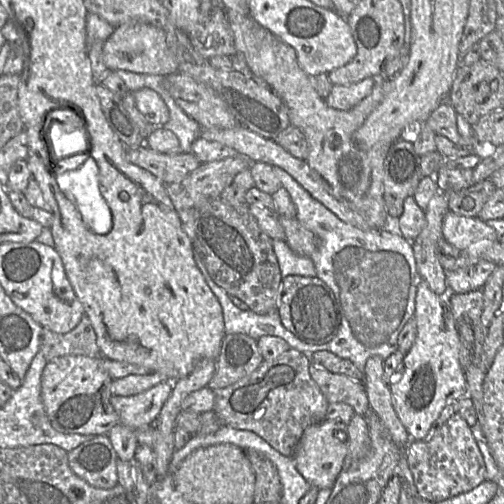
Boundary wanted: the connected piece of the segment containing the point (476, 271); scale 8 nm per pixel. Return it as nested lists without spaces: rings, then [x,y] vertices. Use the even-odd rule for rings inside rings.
[[[480,260],[466,268],[447,271],[449,292],[464,294],[473,290],[481,290],[496,267],[492,262]]]

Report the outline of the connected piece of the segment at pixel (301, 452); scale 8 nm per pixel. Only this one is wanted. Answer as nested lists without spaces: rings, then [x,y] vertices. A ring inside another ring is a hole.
[[[323,420],[309,426],[299,440],[292,456],[298,472],[318,489],[332,489],[344,467],[348,454],[348,425],[340,420]]]

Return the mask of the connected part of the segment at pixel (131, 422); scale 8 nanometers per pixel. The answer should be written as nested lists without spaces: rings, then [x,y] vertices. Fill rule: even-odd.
[[[163,381],[145,392],[132,396],[111,396],[110,403],[119,416],[119,424],[107,434],[118,460],[134,462],[139,445],[137,432],[155,423],[172,392],[172,382]]]

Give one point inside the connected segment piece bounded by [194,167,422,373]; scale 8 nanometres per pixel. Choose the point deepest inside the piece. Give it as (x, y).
(373, 274)

